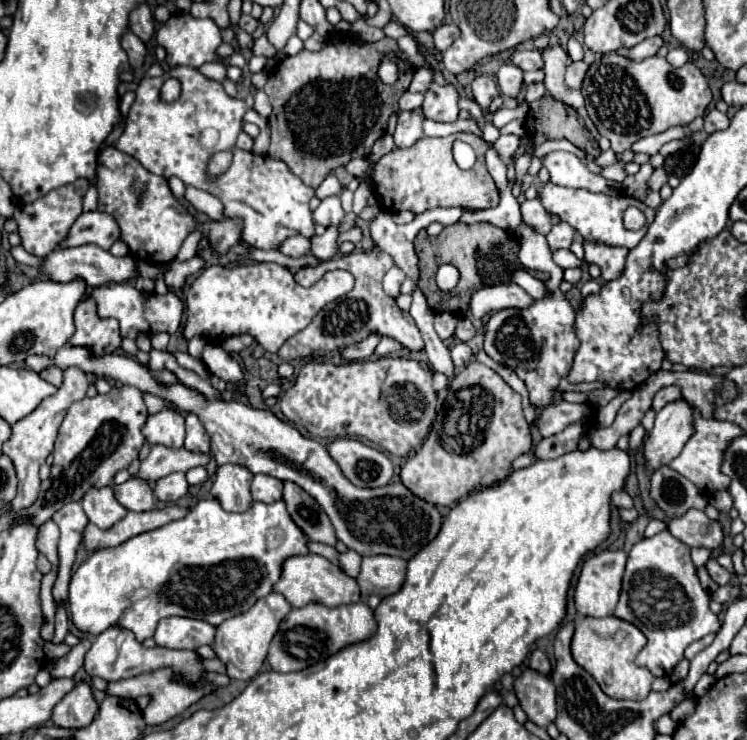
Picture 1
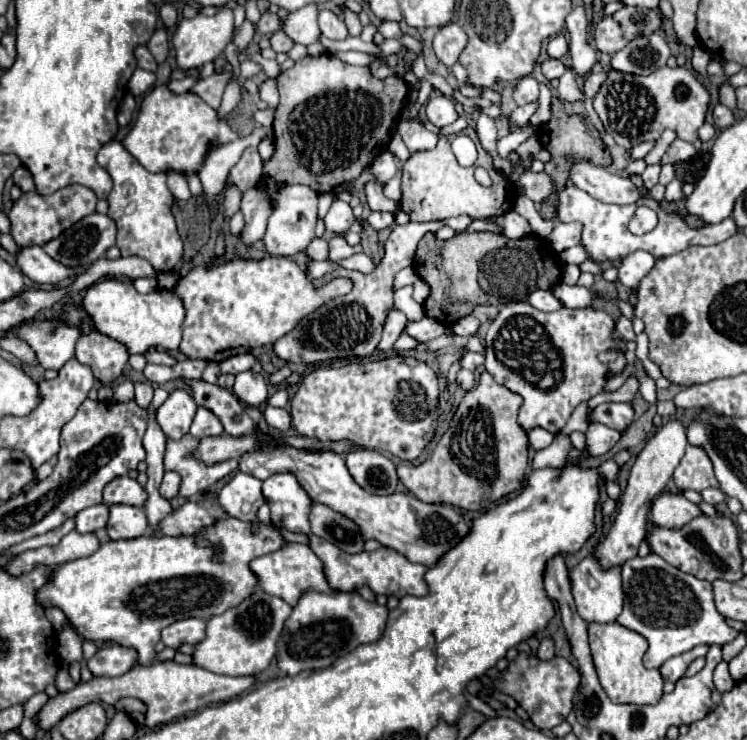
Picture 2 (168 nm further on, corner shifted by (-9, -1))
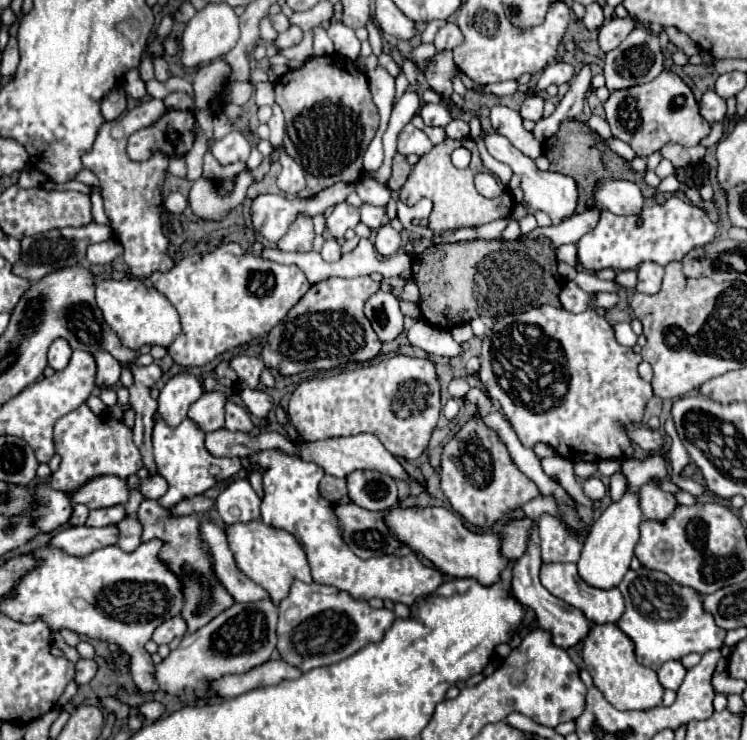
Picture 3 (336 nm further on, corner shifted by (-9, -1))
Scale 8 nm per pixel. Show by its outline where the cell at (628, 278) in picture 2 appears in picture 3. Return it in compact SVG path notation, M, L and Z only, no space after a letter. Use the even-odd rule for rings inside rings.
M652 261L642 263L638 267L638 285L636 285L636 291L646 293L646 295L658 293L662 277L664 277L664 267L662 265L656 265Z

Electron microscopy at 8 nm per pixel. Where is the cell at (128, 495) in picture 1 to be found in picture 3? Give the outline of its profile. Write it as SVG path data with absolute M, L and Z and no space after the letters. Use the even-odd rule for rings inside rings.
M94 477L88 481L88 485L80 485L80 489L72 489L68 493L70 501L74 505L84 503L90 509L100 509L100 507L112 507L118 503L128 501L128 485L120 477Z

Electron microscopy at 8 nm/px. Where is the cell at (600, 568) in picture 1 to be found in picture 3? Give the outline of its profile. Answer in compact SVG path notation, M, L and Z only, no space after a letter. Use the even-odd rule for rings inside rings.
M542 563L540 567L540 583L558 599L566 601L568 605L580 609L592 623L616 623L622 613L624 613L624 597L618 591L618 587L610 589L610 591L602 591L602 589L594 589L590 585L586 585L576 571L574 563Z

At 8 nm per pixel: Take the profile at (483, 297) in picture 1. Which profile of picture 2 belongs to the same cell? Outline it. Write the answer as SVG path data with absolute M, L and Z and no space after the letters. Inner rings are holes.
M544 289L532 291L532 293L526 297L526 301L528 301L532 307L540 309L540 311L556 311L556 309L562 307L562 303L552 295L552 291L544 291Z

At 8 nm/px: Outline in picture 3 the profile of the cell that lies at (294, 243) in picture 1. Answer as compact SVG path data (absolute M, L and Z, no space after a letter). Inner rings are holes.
M328 239L322 247L322 257L324 261L338 261L340 259L340 243L336 239Z

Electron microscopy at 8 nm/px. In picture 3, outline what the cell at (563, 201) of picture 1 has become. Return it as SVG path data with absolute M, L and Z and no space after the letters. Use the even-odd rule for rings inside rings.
M672 195L662 205L652 205L642 209L642 225L636 223L636 217L614 215L608 209L602 209L596 229L586 233L578 243L578 265L590 273L612 267L616 271L636 269L644 261L654 261L658 265L668 265L682 259L688 251L702 247L716 239L716 223L708 215L680 197Z

